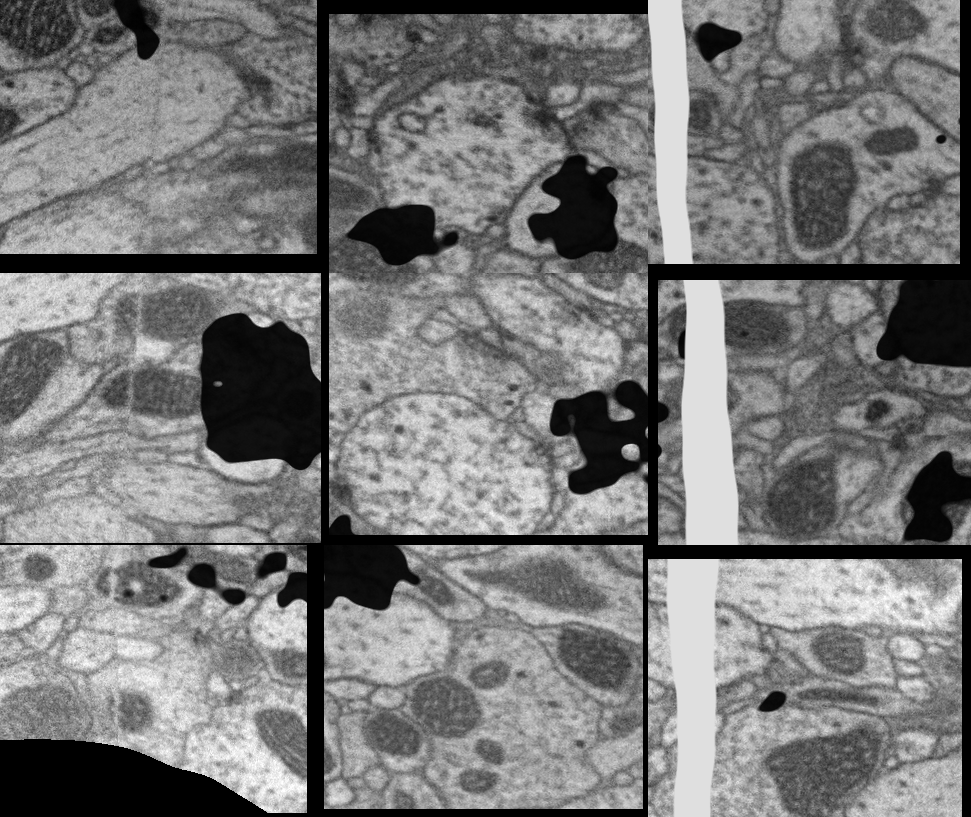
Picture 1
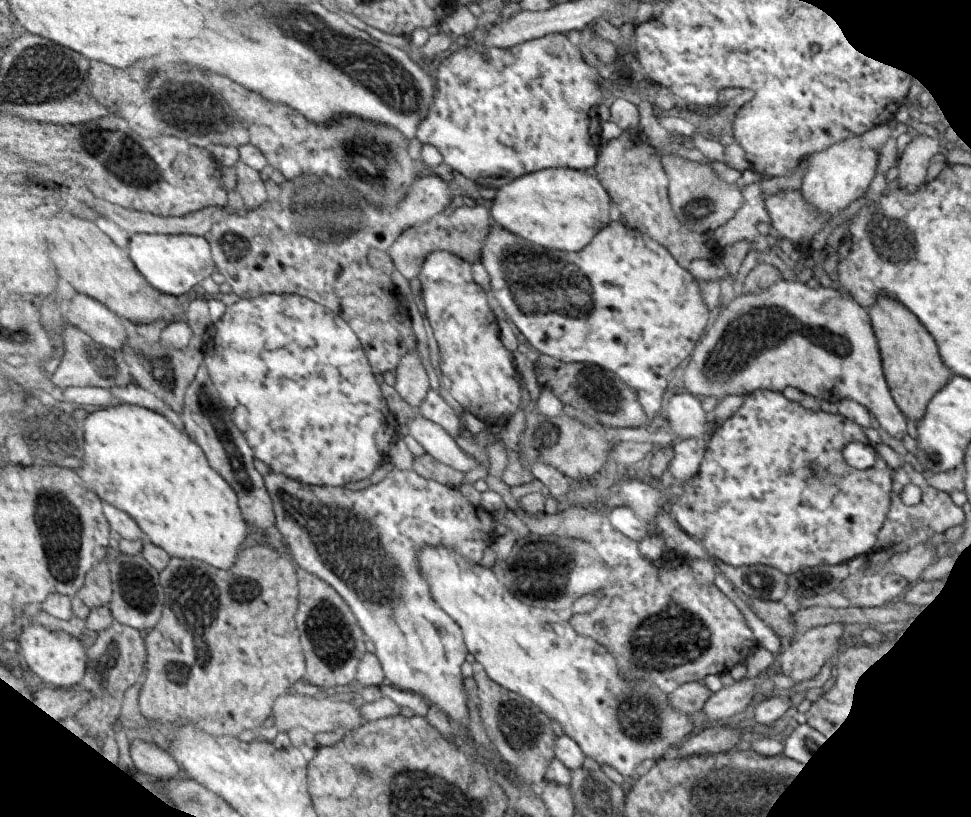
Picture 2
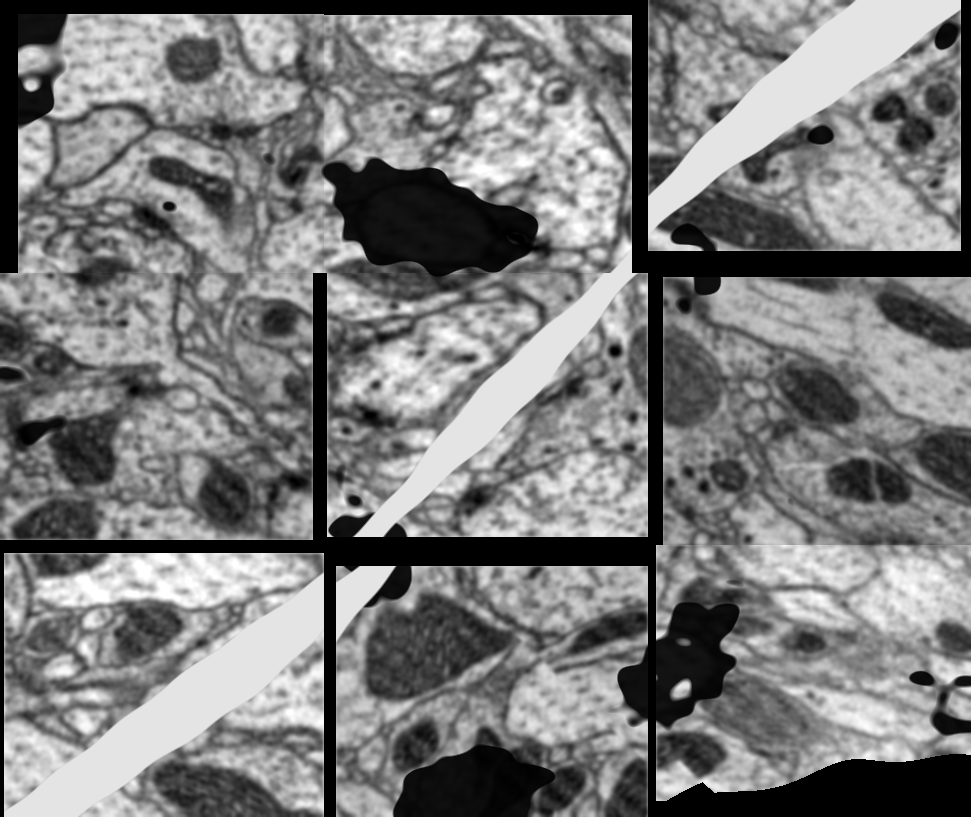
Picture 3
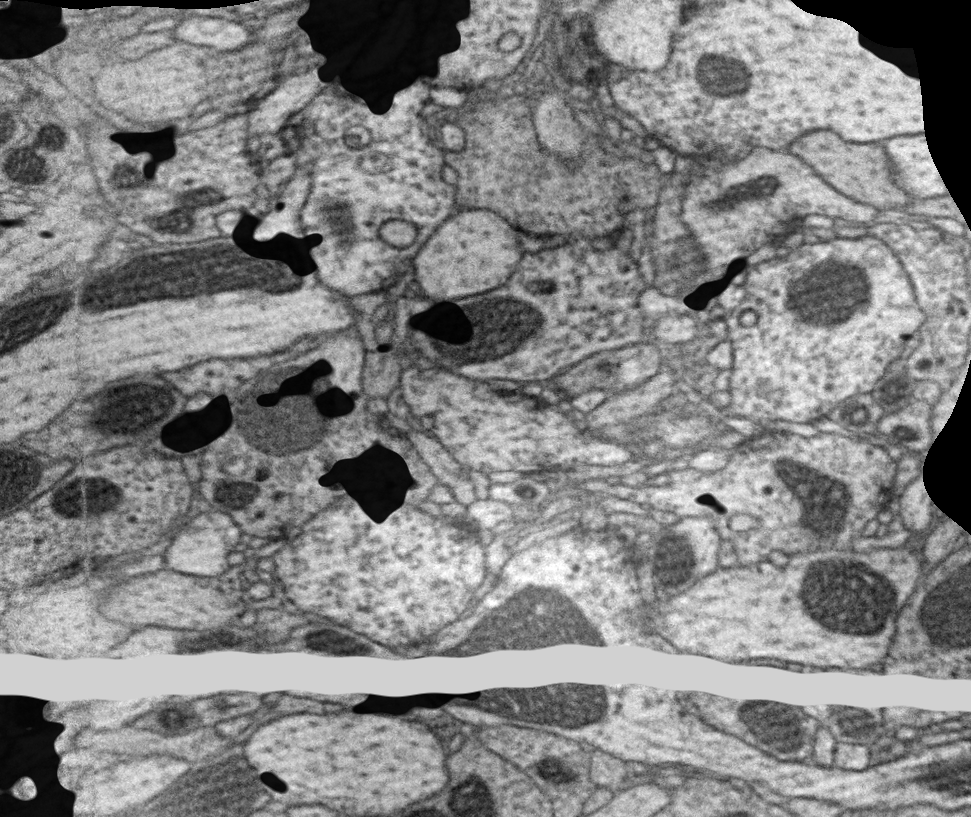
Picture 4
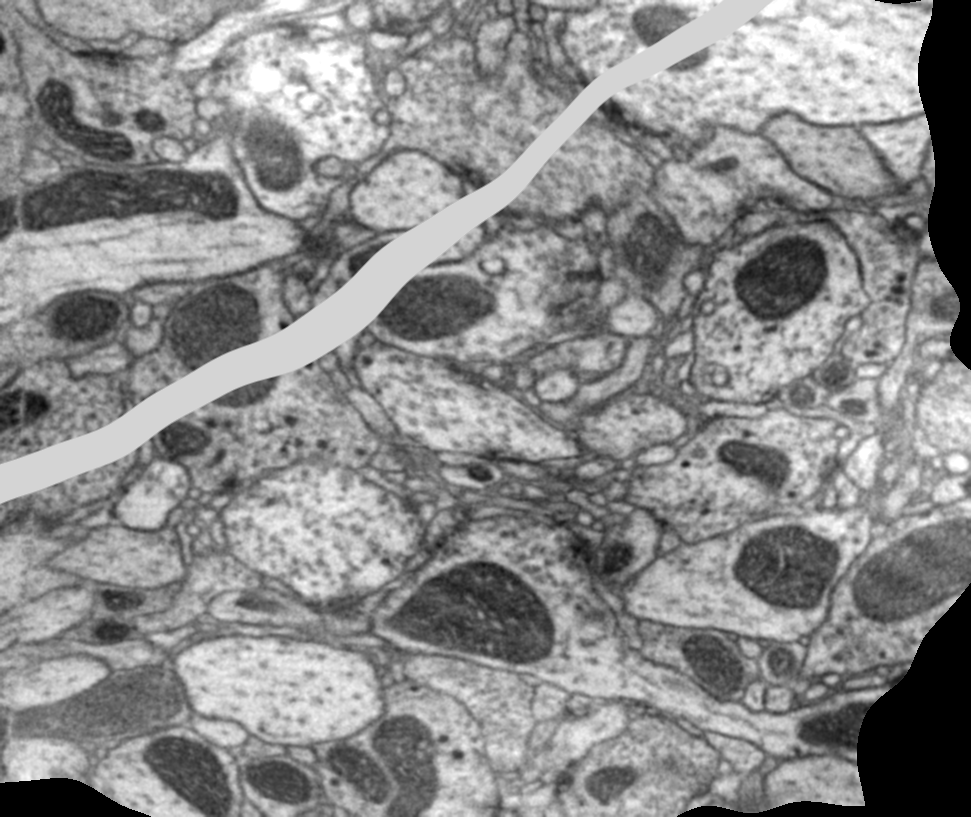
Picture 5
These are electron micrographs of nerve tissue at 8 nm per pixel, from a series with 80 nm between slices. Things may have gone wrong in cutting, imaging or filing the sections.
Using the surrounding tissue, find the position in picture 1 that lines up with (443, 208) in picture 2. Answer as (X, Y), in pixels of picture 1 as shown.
(467, 268)

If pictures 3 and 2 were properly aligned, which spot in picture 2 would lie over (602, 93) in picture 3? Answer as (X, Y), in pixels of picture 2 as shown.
(512, 26)

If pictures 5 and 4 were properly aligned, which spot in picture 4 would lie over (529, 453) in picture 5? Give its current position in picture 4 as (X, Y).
(574, 462)

